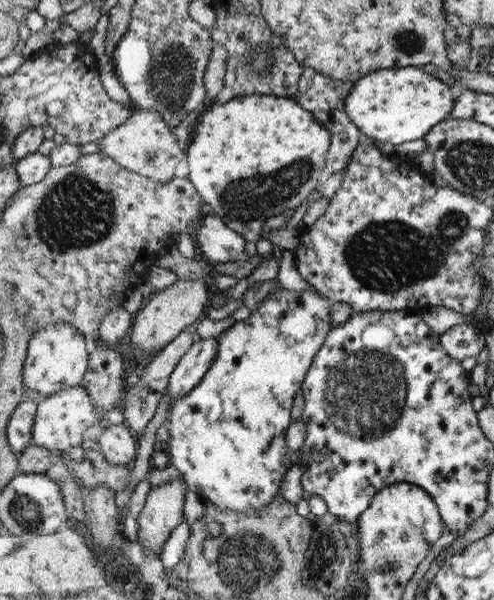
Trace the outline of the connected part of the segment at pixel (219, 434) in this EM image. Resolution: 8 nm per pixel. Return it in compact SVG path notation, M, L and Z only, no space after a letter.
M279 286L275 293L270 293L269 297L264 299L264 302L259 302L256 305L255 311L252 311L246 319L236 321L230 330L225 330L220 334L221 347L213 367L209 373L204 377L204 380L187 396L174 401L169 404L169 412L171 413L171 420L169 423L165 420L165 425L169 429L171 435L170 442L165 446L173 466L175 466L181 475L186 477L189 488L195 491L199 496L207 501L211 508L215 510L222 509L222 511L242 511L248 513L257 508L263 508L279 491L279 485L283 481L283 475L287 473L287 469L291 467L293 451L287 447L285 443L285 431L291 425L291 407L293 407L293 399L304 383L308 375L309 368L313 364L315 357L319 354L321 348L324 347L325 340L328 333L333 328L333 323L330 317L332 302L325 298L317 291L305 290L303 292L289 291L283 286Z

